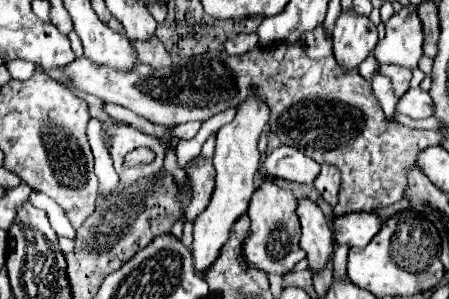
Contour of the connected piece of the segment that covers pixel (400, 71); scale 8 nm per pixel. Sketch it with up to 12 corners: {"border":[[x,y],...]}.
{"border":[[380,66],[398,98],[410,88],[410,68]]}

